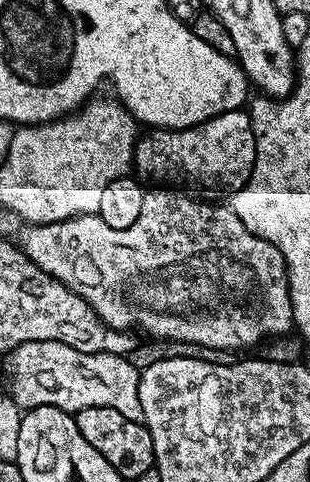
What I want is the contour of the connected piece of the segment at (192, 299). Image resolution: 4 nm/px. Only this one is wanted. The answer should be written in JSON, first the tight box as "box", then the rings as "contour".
{"box":[19,187,294,351],"contour":[[[157,187],[146,192],[139,219],[131,227],[112,229],[99,216],[82,215],[59,223],[26,224],[19,245],[47,275],[78,293],[110,329],[238,351],[260,341],[284,338],[294,328],[289,267],[279,247],[247,231],[243,219],[228,204],[217,204],[221,203]]]}

